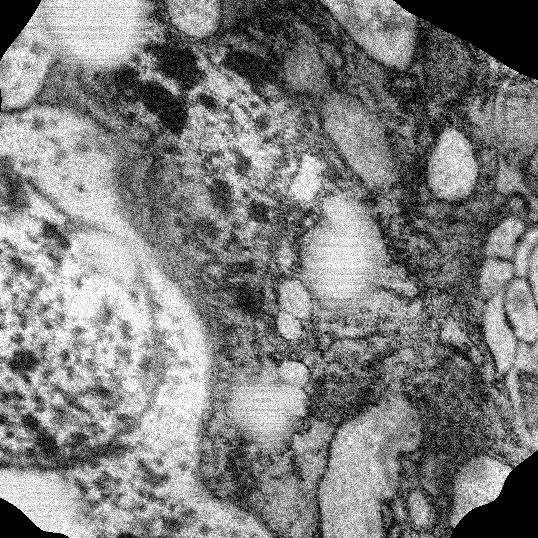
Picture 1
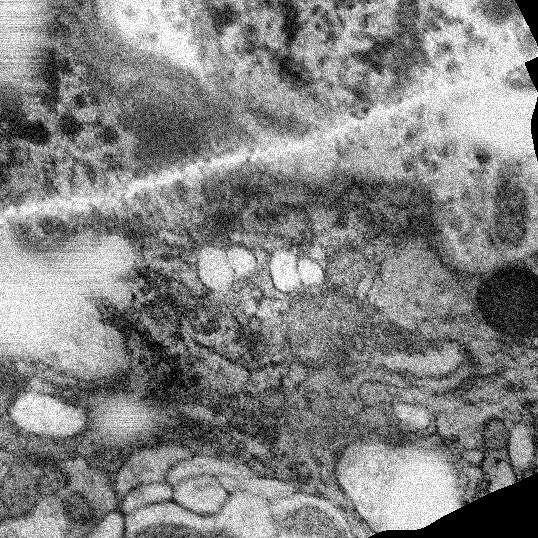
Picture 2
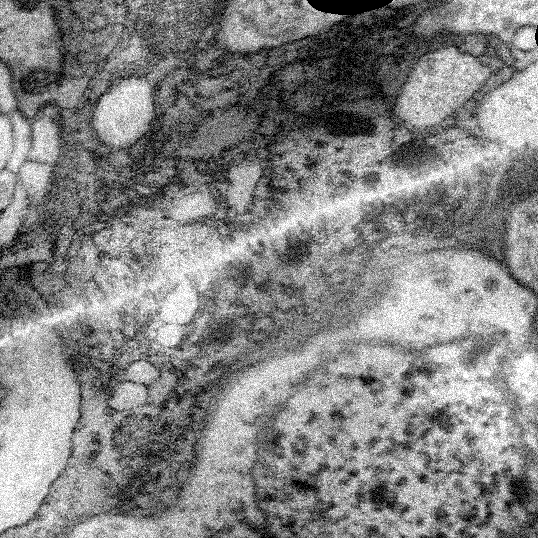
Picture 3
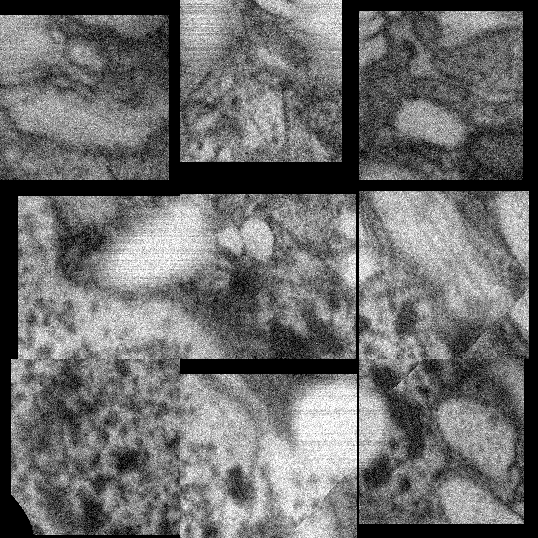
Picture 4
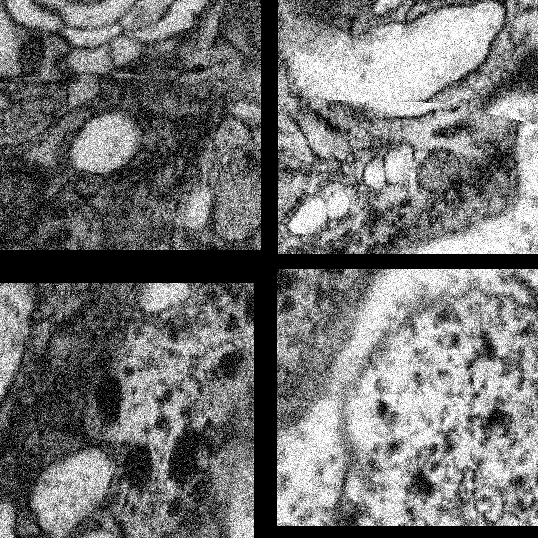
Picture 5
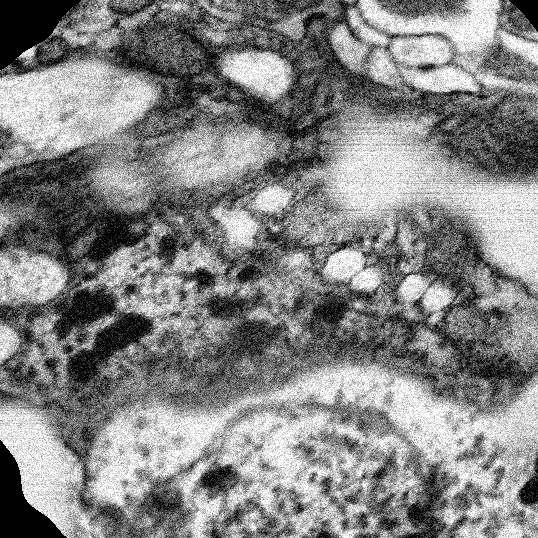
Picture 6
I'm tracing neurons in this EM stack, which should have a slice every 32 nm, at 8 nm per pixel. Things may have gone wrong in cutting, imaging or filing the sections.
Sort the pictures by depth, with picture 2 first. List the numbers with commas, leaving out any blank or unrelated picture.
2, 4, 6, 1, 3, 5

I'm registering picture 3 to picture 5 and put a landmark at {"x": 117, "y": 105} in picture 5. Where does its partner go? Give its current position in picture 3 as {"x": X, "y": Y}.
{"x": 85, "y": 126}

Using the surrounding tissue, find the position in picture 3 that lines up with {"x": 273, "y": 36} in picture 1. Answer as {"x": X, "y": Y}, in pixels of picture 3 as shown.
{"x": 345, "y": 85}

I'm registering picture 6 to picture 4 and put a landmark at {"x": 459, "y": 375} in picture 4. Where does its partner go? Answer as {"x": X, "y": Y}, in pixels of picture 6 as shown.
{"x": 67, "y": 243}

